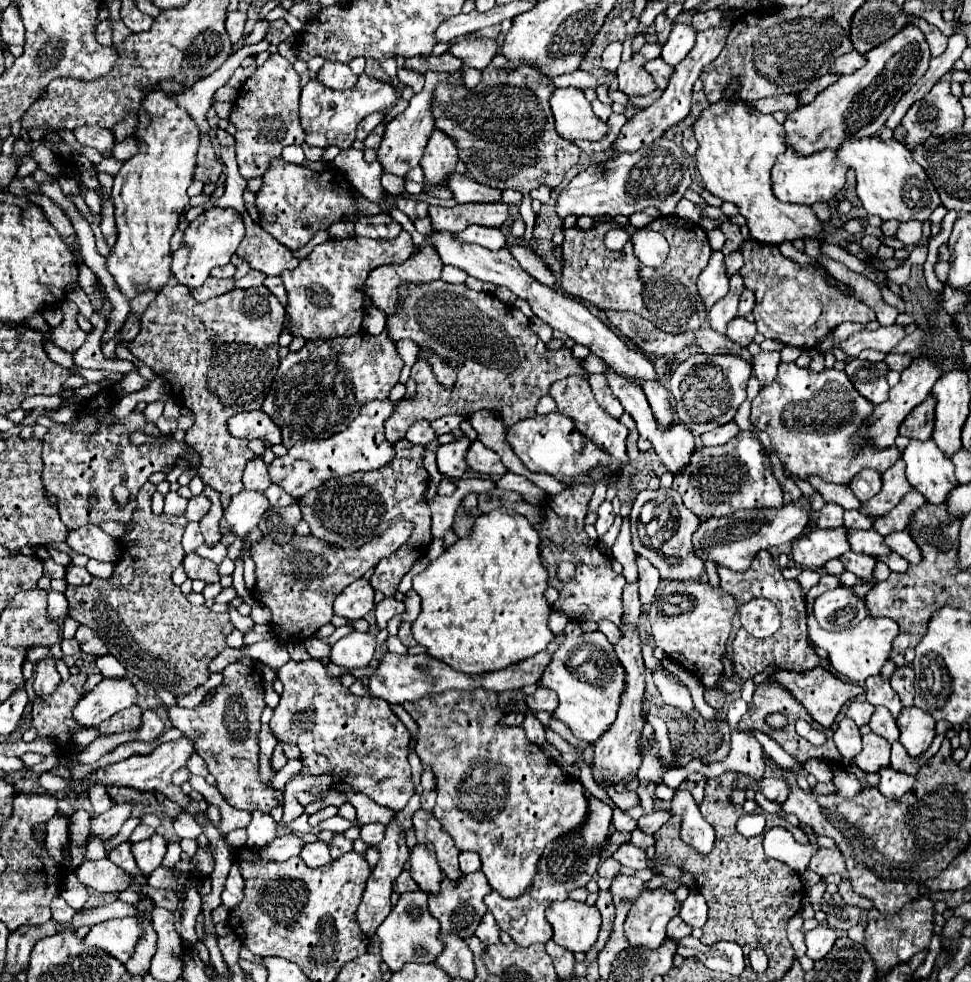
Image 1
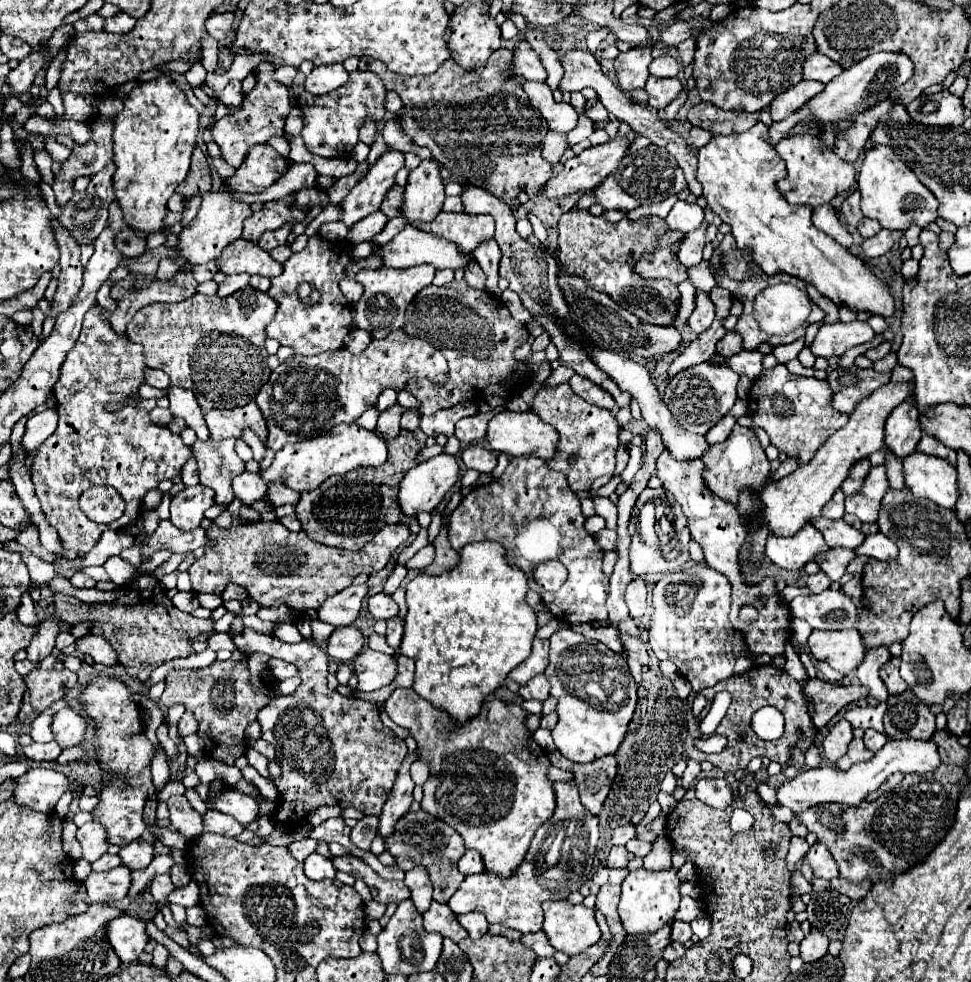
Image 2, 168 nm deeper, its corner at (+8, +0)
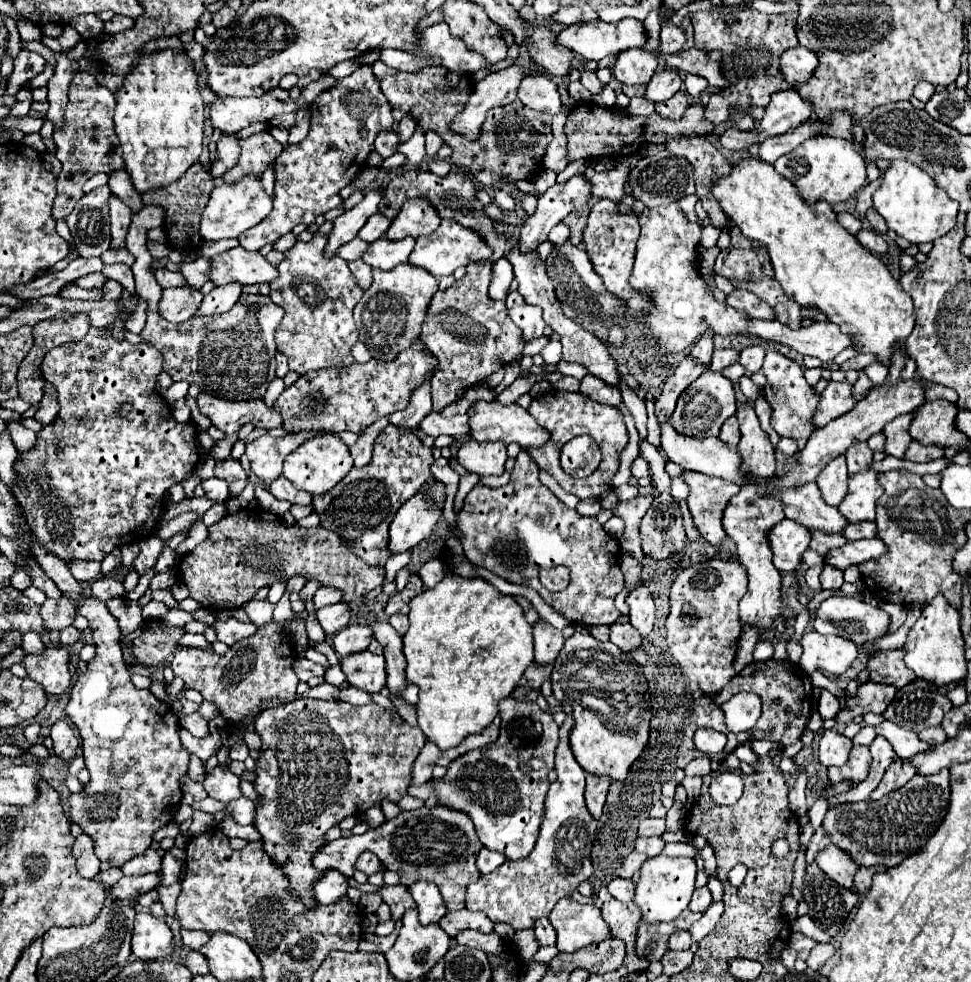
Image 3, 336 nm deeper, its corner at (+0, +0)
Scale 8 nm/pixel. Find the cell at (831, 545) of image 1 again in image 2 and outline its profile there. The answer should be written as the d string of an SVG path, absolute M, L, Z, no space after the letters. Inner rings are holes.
M814 525L804 527L794 537L768 537L766 543L766 555L770 557L770 561L790 571L804 569L804 565L814 561L816 555L828 551L830 547Z

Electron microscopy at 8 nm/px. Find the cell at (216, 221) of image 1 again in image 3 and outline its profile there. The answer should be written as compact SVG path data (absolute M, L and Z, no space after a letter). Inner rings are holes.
M244 175L238 183L228 185L228 183L218 183L210 195L210 201L202 213L202 223L200 223L200 233L206 241L218 241L218 239L230 239L238 237L250 227L258 225L268 213L272 211L272 199L268 193L262 189L260 177L256 175Z

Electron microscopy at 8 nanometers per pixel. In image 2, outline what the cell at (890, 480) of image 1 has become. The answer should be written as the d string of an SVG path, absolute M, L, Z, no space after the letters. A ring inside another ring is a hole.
M872 467L868 473L868 481L864 481L864 489L852 497L846 497L846 513L856 515L864 523L876 523L888 487L886 467Z

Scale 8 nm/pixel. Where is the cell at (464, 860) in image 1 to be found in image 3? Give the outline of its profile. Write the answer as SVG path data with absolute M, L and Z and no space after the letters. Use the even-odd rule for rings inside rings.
M484 847L484 849L480 851L480 855L478 855L476 865L478 865L480 873L482 873L482 875L486 875L486 873L490 873L490 871L498 869L504 861L506 861L504 853L496 853L496 851L492 851L492 849L486 849L486 847Z

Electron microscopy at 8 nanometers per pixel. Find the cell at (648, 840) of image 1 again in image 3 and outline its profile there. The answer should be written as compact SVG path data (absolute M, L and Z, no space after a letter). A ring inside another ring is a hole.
M638 837L636 843L634 843L636 851L640 853L646 853L648 857L654 857L654 855L660 855L662 849L664 849L664 841L662 837Z

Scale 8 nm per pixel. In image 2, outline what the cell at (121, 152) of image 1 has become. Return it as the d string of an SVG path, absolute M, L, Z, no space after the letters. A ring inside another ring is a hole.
M114 161L92 175L92 181L84 193L74 193L74 197L64 205L60 221L76 237L78 245L88 243L100 235L106 227L108 207L114 201L112 175L116 171Z

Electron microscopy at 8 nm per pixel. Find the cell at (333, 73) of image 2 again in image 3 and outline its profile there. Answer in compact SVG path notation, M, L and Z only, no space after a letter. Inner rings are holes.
M322 77L320 81L314 81L310 83L306 89L302 89L300 97L298 99L287 99L286 101L280 101L272 95L264 95L264 97L228 97L228 99L216 99L212 105L210 105L210 127L214 131L220 131L220 133L240 133L244 127L256 123L256 121L270 121L274 115L280 115L283 113L294 113L298 109L307 109L314 102L314 97L324 91L324 89L330 89L332 85L332 77Z

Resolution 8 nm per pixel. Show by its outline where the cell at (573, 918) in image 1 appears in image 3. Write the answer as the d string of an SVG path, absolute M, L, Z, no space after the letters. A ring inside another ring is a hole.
M570 897L556 903L550 913L550 923L558 933L556 947L562 953L574 953L590 943L600 943L610 937L608 923L594 905L580 905Z

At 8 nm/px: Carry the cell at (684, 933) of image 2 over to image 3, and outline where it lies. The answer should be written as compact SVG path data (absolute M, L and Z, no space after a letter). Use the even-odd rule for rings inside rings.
M676 931L676 933L670 937L670 945L668 945L668 949L678 951L678 949L690 949L690 947L692 947L690 933L686 933L686 931Z

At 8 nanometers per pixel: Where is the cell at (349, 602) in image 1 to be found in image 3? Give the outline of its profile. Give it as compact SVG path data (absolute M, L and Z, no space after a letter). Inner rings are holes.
M340 601L336 605L328 605L328 607L318 609L316 617L318 617L318 623L324 629L324 633L328 637L332 637L336 631L344 629L350 623L350 609L344 601Z

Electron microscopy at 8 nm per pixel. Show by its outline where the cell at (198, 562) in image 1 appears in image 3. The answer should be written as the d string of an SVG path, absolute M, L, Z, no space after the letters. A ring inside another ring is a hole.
M248 507L232 515L228 513L218 523L210 525L206 541L196 545L178 563L178 579L188 587L190 597L196 599L204 609L214 607L218 611L242 607L256 595L258 589L272 585L276 579L288 581L294 575L302 575L308 581L318 579L322 585L334 585L342 589L346 603L376 589L378 585L384 583L384 577L386 577L382 567L372 567L364 563L358 555L354 555L348 547L348 541L344 541L344 537L340 537L338 533L324 527L312 527L312 529L306 529L300 525L284 527L274 513L268 513L262 507Z

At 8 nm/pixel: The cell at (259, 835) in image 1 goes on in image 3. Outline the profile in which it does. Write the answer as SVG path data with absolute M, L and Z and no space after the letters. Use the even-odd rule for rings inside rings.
M222 746L217 751L216 756L220 763L210 773L206 773L206 779L202 785L208 793L208 797L222 801L222 803L228 803L228 801L238 799L242 795L240 793L240 779L234 773L230 773L230 769L226 767L229 748Z

